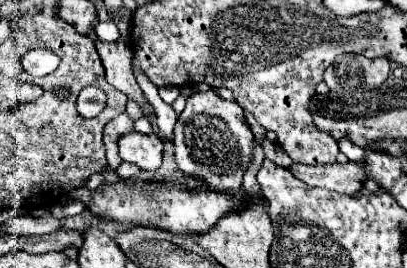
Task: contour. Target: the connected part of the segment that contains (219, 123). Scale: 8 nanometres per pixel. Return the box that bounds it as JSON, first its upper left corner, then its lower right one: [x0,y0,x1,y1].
[173,89,253,191]

